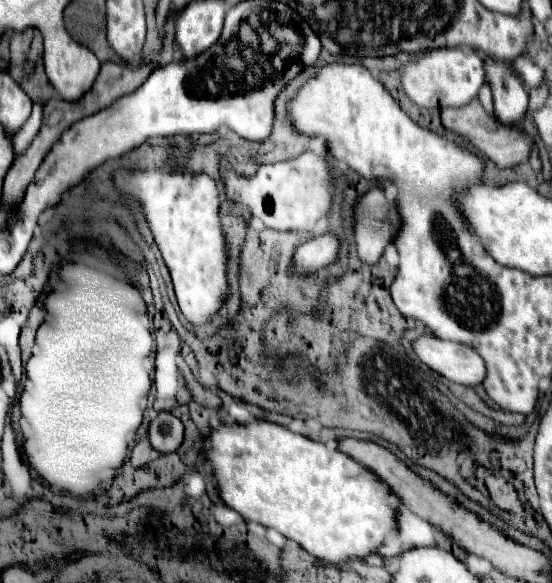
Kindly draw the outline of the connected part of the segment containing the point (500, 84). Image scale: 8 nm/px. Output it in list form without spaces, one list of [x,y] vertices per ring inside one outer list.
[[[487,64],[487,82],[493,90],[493,114],[499,124],[515,124],[527,112],[529,92],[509,64]]]

